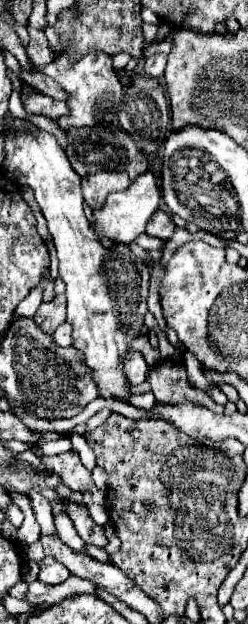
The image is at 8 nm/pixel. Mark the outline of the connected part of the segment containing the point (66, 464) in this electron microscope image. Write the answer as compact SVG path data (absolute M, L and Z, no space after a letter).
M65 452L65 454L53 456L53 458L41 456L41 460L47 464L49 470L57 472L63 478L65 486L69 486L71 490L77 490L77 492L85 492L87 490L87 492L91 492L95 504L105 506L107 494L95 486L93 478L91 478L91 472L81 464L77 452Z

